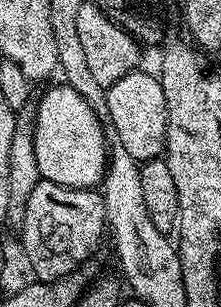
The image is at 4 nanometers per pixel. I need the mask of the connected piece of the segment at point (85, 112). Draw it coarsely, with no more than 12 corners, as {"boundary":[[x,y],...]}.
{"boundary":[[65,82],[33,117],[41,179],[97,189],[103,121]]}

